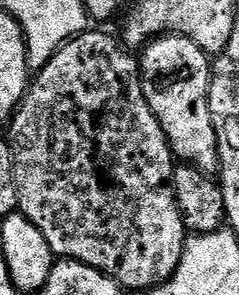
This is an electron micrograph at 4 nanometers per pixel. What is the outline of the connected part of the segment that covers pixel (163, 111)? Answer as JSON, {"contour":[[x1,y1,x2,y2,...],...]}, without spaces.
{"contour":[[182,35,158,36,142,50,141,80,144,96,167,137,174,156,182,164,213,173,218,170,217,134,211,121,209,105,212,64,193,39]]}

